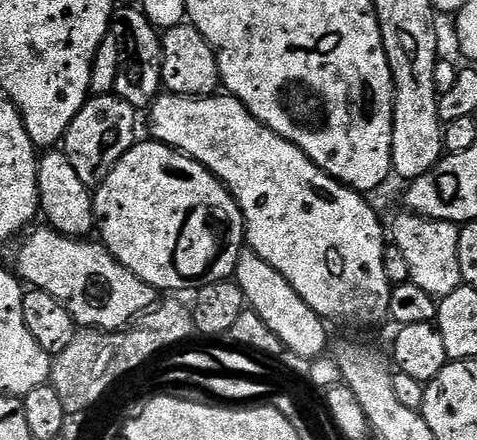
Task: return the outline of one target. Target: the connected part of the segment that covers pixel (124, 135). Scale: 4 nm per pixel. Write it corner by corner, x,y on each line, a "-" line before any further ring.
116,93
93,95
86,99
75,121
71,121
63,140
64,153
85,187
100,187
101,182
111,173
111,169
115,169
117,162
133,148
138,138
137,115
138,108
123,101

